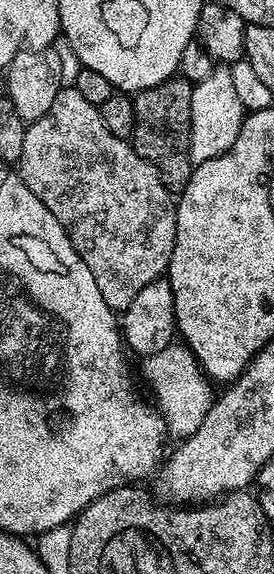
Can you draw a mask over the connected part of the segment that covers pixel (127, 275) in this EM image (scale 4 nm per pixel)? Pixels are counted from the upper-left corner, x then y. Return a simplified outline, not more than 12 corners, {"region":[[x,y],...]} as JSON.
{"region":[[61,88],[18,173],[113,312],[167,271],[176,202]]}

